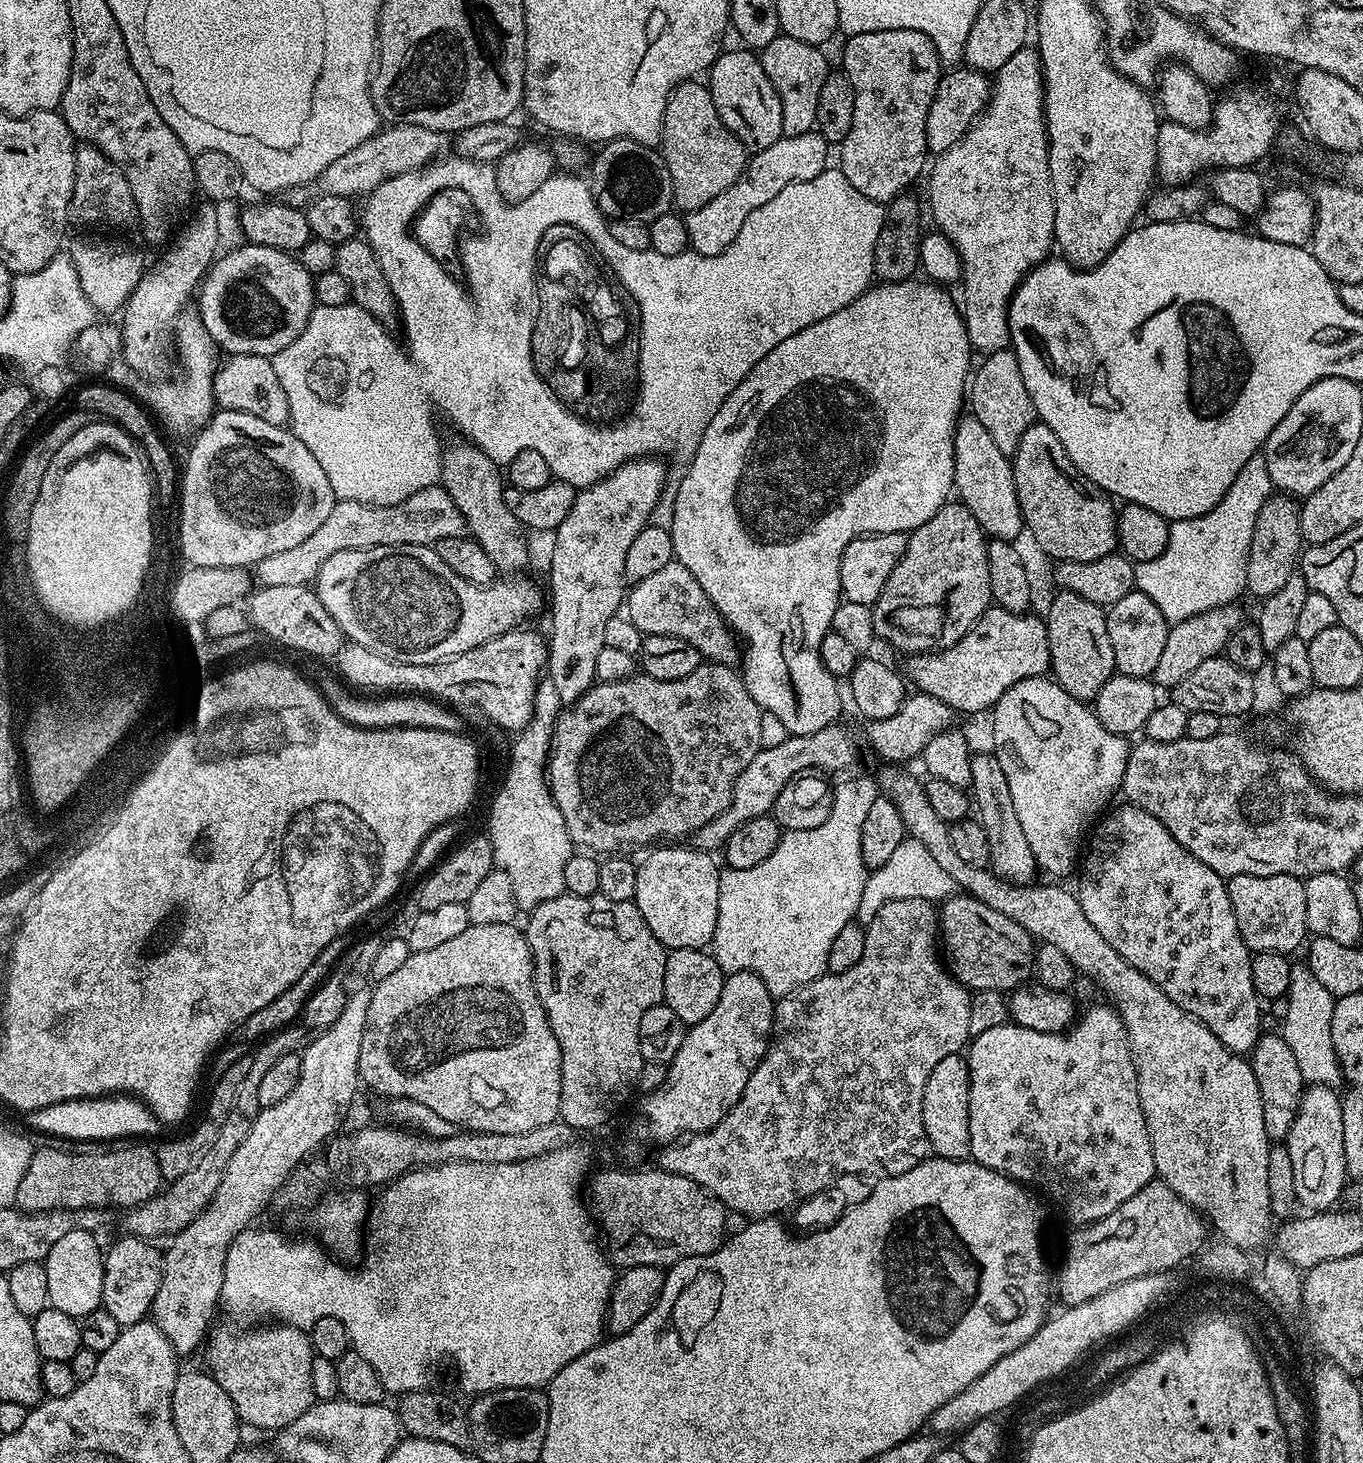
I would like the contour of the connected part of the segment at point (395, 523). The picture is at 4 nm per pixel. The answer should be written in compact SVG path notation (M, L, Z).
M443 485L426 487L394 506L375 507L373 504L339 500L329 517L301 545L272 554L254 566L254 576L261 587L309 585L318 570L333 554L342 550L366 549L378 545L429 545L439 540L463 539L467 535L465 519L454 506Z

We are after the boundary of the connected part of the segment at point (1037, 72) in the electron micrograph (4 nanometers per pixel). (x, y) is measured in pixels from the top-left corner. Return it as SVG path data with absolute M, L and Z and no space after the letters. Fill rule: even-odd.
M1024 47L994 73L994 83L990 88L988 105L983 113L976 118L975 124L968 129L968 133L959 140L950 150L939 153L935 157L936 165L927 173L928 176L928 204L932 207L932 220L937 229L952 243L956 253L960 255L962 265L962 285L964 284L964 304L962 300L962 315L966 334L970 338L973 349L977 353L989 354L994 351L1007 349L1012 342L1010 326L1008 325L1008 304L1012 301L1012 295L1016 288L1024 280L1024 275L1043 260L1049 259L1054 248L1054 202L1052 201L1052 183L1050 182L1050 166L1048 165L1048 131L1044 125L1044 69L1040 67L1040 53L1031 47Z

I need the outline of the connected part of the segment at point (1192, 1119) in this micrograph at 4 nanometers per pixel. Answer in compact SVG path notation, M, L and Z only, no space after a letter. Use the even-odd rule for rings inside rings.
M884 766L878 775L878 788L883 795L898 806L898 814L902 814L905 833L911 839L922 842L930 855L938 861L938 866L954 878L957 889L967 895L978 898L990 910L998 910L1006 914L1006 918L1014 918L1018 926L1022 926L1032 935L1033 941L1040 944L1058 946L1066 958L1076 967L1077 973L1089 976L1106 995L1111 1007L1122 1018L1124 1029L1128 1031L1128 1045L1132 1051L1132 1060L1136 1063L1138 1078L1138 1094L1142 1102L1144 1117L1148 1123L1150 1146L1154 1154L1156 1175L1178 1198L1182 1198L1191 1208L1203 1214L1221 1232L1223 1239L1229 1244L1236 1244L1245 1250L1256 1250L1259 1244L1269 1243L1274 1232L1272 1199L1268 1173L1270 1167L1270 1141L1266 1134L1266 1122L1262 1118L1262 1094L1258 1090L1258 1078L1254 1078L1251 1063L1241 1053L1231 1052L1194 1014L1186 1014L1178 1002L1166 998L1166 994L1146 974L1142 974L1134 966L1130 966L1094 930L1087 920L1080 905L1080 897L1075 891L1067 892L1059 888L1059 883L1040 884L1009 884L1000 879L991 867L972 868L955 852L950 842L949 821L938 818L938 813L930 806L926 798L926 790L921 781L916 781L908 772L900 772L899 767Z

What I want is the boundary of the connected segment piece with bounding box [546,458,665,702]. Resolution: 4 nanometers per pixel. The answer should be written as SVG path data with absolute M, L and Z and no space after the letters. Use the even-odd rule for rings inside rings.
M637 458L635 460L628 460L622 466L614 469L608 476L604 476L598 482L591 484L590 487L579 489L574 498L574 506L570 506L570 514L566 514L566 522L562 522L556 528L554 533L554 539L556 541L552 544L552 565L548 568L548 584L552 587L552 596L550 592L550 608L552 604L552 636L549 635L547 637L548 662L546 665L546 674L554 682L554 686L558 689L558 698L562 702L571 702L582 698L582 694L586 694L588 689L597 683L594 665L598 662L598 654L605 647L604 635L606 634L606 622L610 622L610 618L618 615L626 600L626 581L624 579L626 550L630 550L630 542L634 542L634 538L638 538L641 530L649 524L651 514L656 509L656 503L660 501L661 495L665 491L663 463L665 464L665 461L660 458Z

